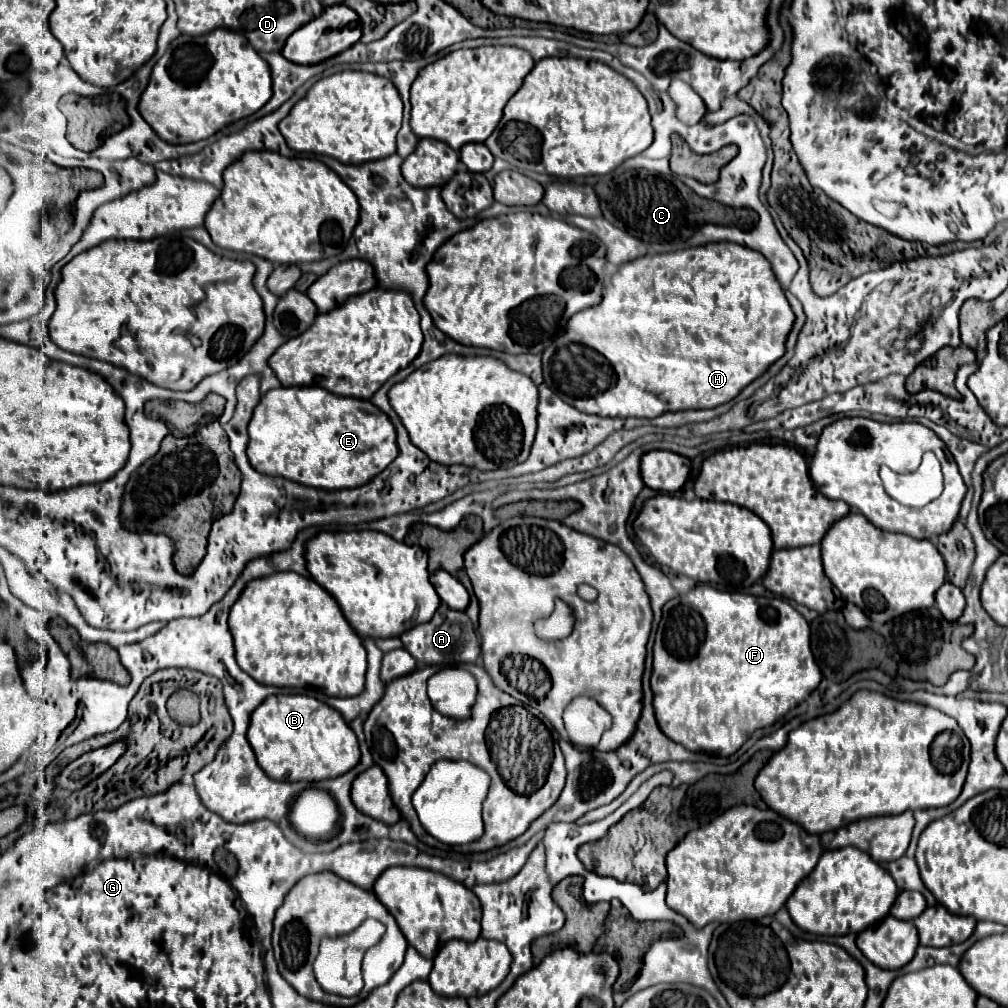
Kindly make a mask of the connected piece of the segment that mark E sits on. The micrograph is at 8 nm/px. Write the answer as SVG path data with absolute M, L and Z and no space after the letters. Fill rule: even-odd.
M278 387L264 393L250 419L248 435L248 459L256 471L322 489L360 487L390 465L398 455L396 429L384 411L376 409L370 401L340 397L320 387Z

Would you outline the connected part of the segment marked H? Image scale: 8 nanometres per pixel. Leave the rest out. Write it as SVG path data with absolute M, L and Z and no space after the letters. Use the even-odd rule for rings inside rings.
M708 243L704 247L690 247L672 253L658 253L658 255L644 255L628 265L622 265L616 275L612 275L604 299L600 305L592 309L584 309L568 321L568 329L560 335L542 355L542 369L546 385L562 397L568 405L602 417L658 417L666 411L686 411L686 409L712 409L722 403L732 401L746 385L758 379L774 361L778 361L786 353L786 339L792 331L796 315L772 271L770 261L764 259L762 253L752 251L748 247L740 247L736 243ZM592 349L604 355L606 359L592 359Z

